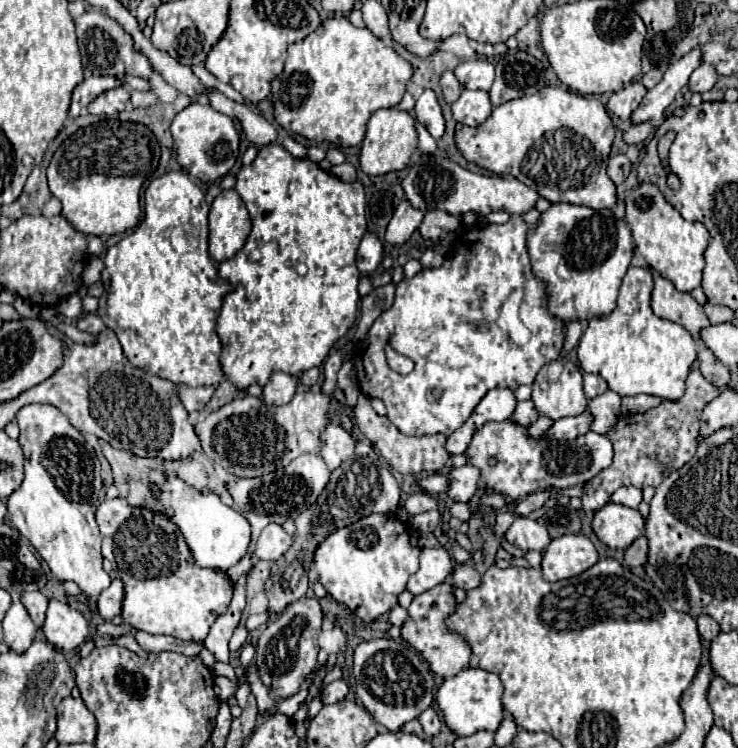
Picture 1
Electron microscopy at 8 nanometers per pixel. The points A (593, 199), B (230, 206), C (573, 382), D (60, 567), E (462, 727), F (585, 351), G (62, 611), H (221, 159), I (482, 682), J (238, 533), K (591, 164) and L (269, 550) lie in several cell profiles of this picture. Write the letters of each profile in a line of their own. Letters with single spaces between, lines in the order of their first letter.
A K
B
C
D
E I
F
G
H
J
L

